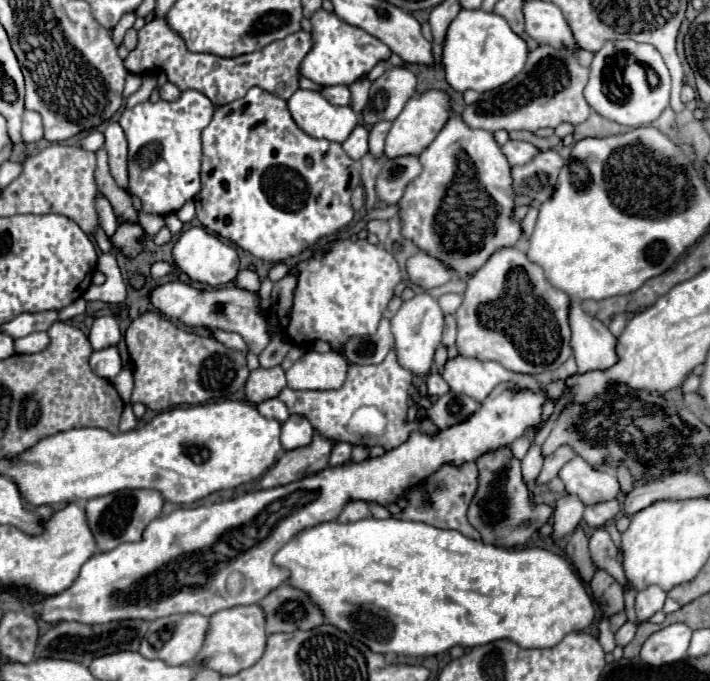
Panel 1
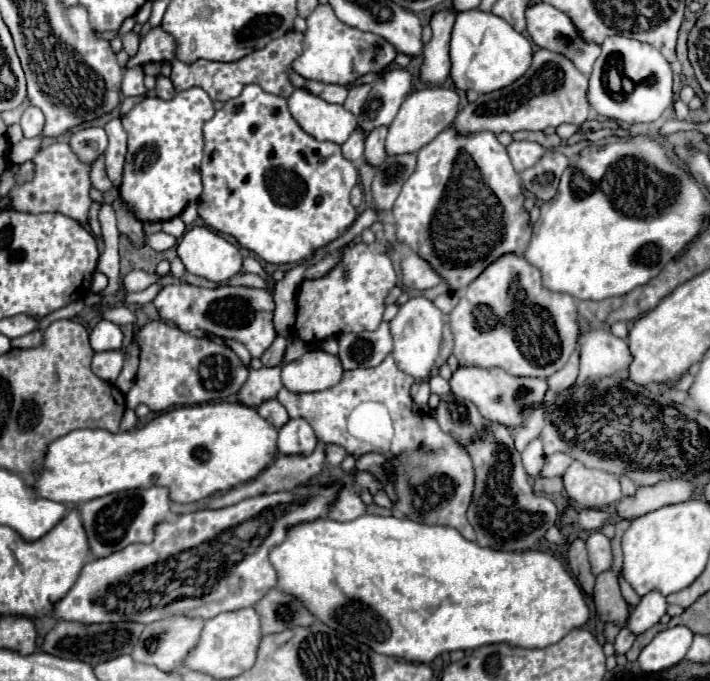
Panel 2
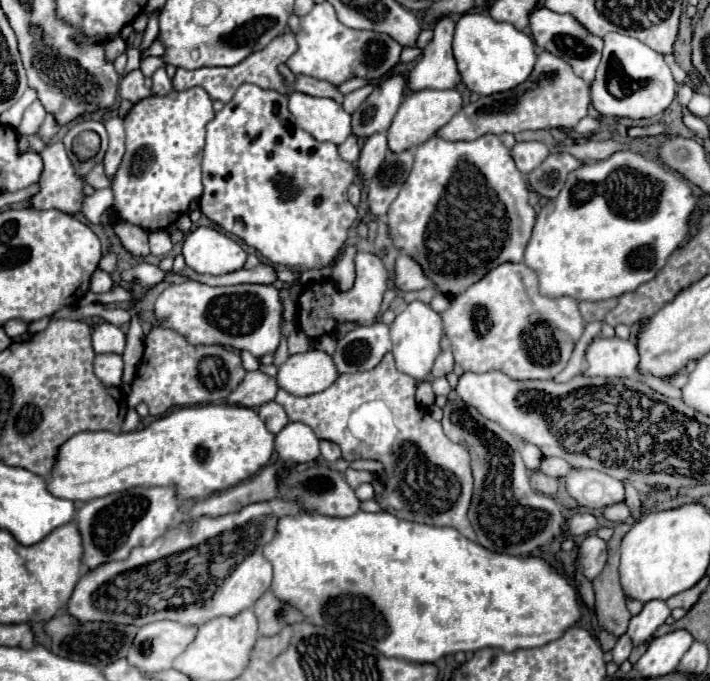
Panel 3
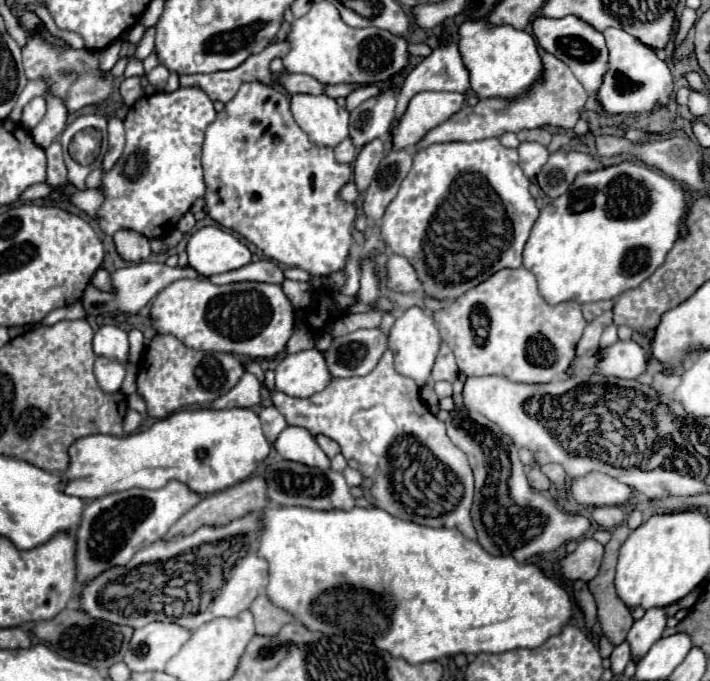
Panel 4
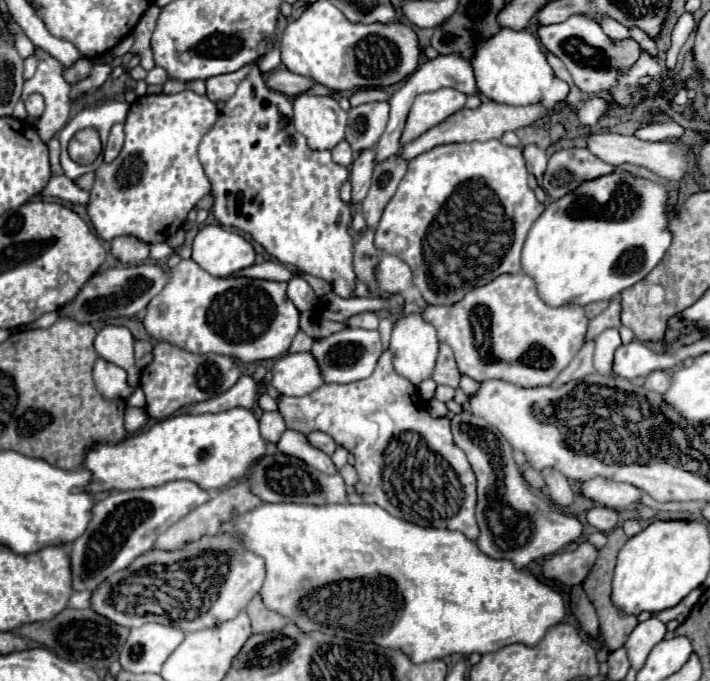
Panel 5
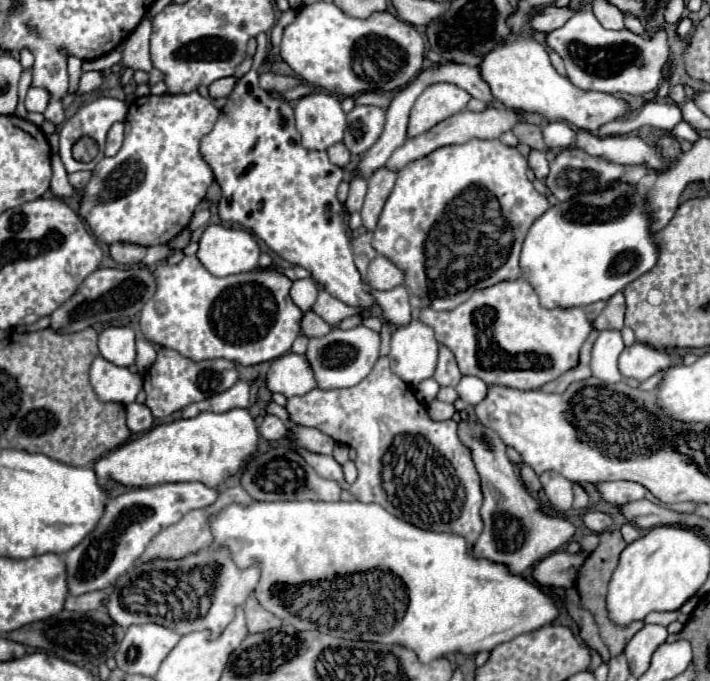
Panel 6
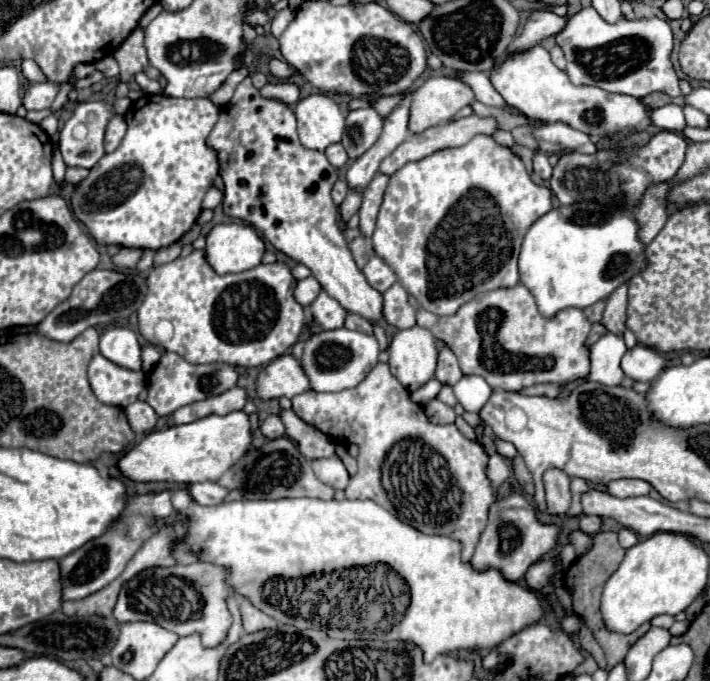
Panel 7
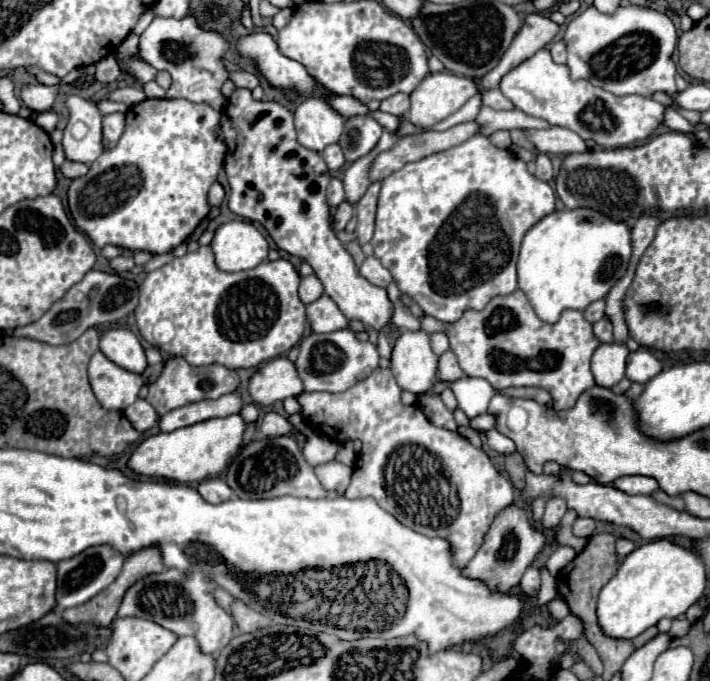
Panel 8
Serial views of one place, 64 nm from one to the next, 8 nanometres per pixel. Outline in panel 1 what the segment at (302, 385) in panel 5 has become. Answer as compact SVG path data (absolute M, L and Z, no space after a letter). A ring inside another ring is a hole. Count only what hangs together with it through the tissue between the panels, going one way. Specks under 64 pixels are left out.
M306 352L286 370L286 380L292 390L336 390L344 384L348 360L336 352Z

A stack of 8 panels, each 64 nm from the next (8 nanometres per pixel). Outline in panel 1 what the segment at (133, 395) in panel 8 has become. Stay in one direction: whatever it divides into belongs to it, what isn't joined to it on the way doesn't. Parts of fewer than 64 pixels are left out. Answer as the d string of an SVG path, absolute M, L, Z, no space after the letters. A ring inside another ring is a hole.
M116 346L92 352L90 366L98 376L102 376L106 380L114 380L116 374L122 370L122 362L120 362L120 354L118 354Z

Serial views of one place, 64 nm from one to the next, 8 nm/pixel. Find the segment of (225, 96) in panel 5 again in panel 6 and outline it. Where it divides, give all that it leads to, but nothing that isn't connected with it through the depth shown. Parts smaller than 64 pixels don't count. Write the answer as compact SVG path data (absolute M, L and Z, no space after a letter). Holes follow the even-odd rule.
M228 76L228 78L224 78L224 80L214 80L210 86L208 86L208 90L210 90L210 96L212 98L226 98L226 96L230 96L232 94L232 90L234 90L234 86L236 86L236 76Z

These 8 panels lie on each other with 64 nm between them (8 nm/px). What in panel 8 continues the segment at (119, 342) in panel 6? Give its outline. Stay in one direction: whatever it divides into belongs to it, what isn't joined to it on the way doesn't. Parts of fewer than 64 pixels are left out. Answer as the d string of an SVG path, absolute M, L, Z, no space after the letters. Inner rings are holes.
M110 328L100 338L100 352L124 370L142 374L146 370L146 356L140 340L128 328Z

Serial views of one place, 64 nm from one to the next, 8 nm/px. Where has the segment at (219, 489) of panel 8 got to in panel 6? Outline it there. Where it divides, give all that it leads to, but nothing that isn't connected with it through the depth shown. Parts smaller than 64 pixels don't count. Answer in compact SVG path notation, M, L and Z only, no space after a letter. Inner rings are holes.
M174 482L152 488L138 488L110 498L96 528L76 548L72 548L72 552L62 556L66 562L70 594L78 596L84 592L108 588L120 574L134 566L156 532L162 532L168 524L176 524L184 512L212 504L216 496L216 488L208 488L200 482Z

